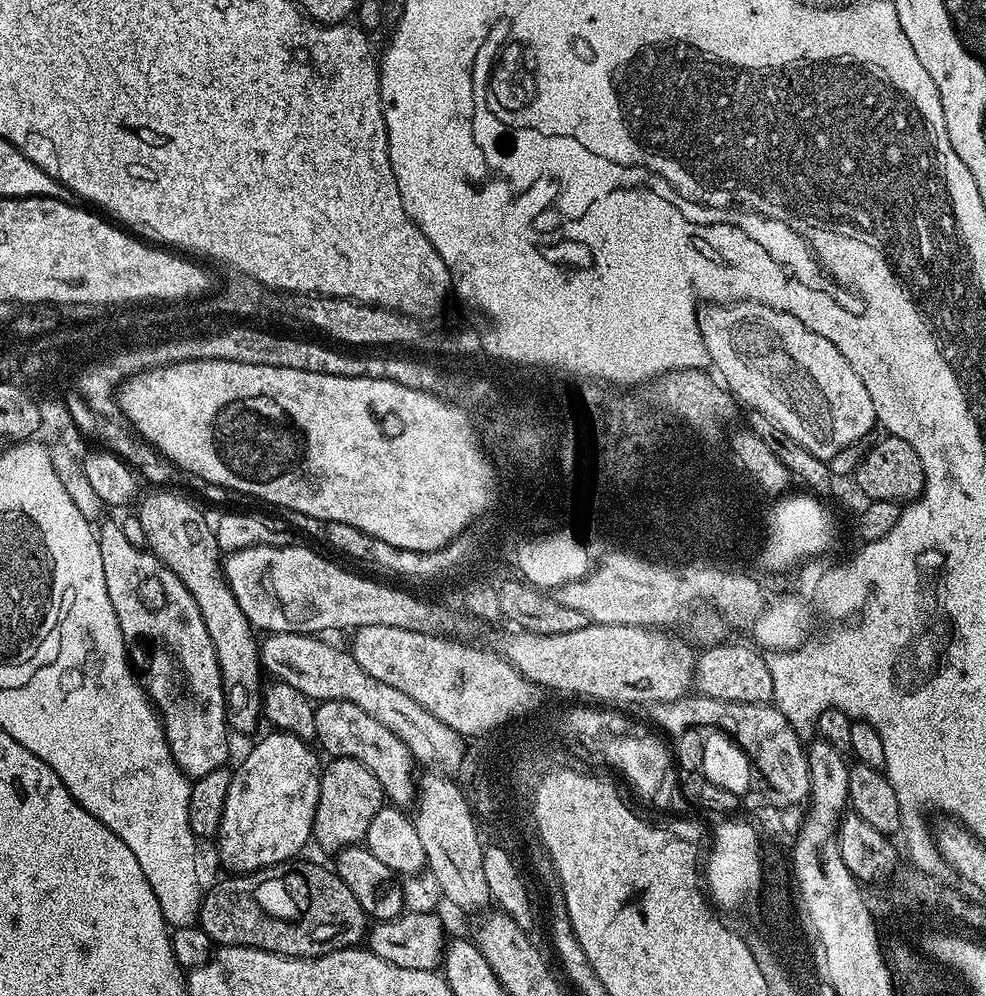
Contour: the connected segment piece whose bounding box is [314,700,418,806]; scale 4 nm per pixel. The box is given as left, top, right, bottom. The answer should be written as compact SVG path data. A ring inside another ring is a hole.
M325 700L315 705L314 726L316 727L315 743L325 748L332 758L349 756L352 760L362 762L374 778L378 778L378 786L382 786L385 797L393 805L408 806L417 799L418 784L412 780L414 761L412 751L399 740L393 732L386 730L378 718L370 718L362 706L354 706L354 702L345 700Z

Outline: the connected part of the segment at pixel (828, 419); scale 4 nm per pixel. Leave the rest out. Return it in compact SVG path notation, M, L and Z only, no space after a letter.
M743 300L733 304L709 304L699 313L699 318L700 333L711 367L728 391L743 407L745 404L745 409L761 412L770 418L782 434L790 434L790 438L794 438L798 446L810 450L810 454L829 461L844 447L861 443L865 439L863 436L877 427L874 402L870 402L870 394L866 386L862 386L862 378L854 374L854 366L838 354L838 346L834 346L834 342L802 326L794 314L774 310L757 300Z

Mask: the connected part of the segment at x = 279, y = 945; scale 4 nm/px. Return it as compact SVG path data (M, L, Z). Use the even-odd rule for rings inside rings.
M297 858L289 860L287 864L269 864L267 868L261 868L259 872L245 872L243 874L232 874L221 884L216 884L212 889L203 893L200 902L200 919L198 927L211 938L213 945L227 946L229 948L261 948L267 952L273 952L279 956L325 956L331 952L337 952L343 948L355 948L368 935L370 927L370 917L362 910L358 898L354 898L354 893L350 891L350 886L338 878L338 874L331 867L323 868L320 864L315 864L312 860Z

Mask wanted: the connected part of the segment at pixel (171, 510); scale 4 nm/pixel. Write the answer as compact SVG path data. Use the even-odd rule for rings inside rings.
M152 490L144 501L139 501L138 515L145 530L147 551L157 556L179 578L182 586L190 590L202 614L202 622L206 622L224 683L224 707L229 729L252 732L256 723L262 720L262 665L257 633L246 614L242 614L238 598L234 598L224 580L222 553L210 520L208 524L198 505L168 491L172 490Z

